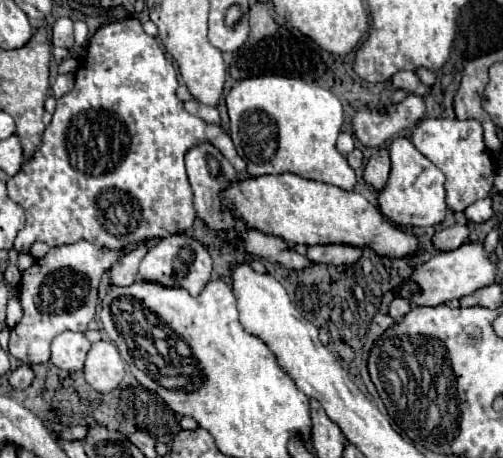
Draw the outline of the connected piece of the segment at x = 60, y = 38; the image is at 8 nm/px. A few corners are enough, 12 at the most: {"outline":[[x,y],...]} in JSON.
{"outline":[[73,20],[53,24],[53,46],[73,46]]}

